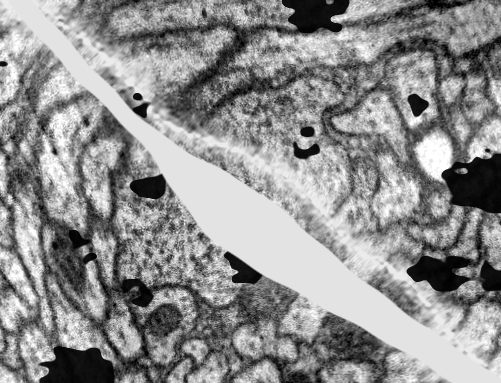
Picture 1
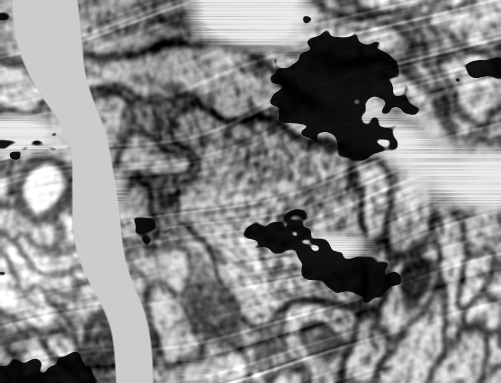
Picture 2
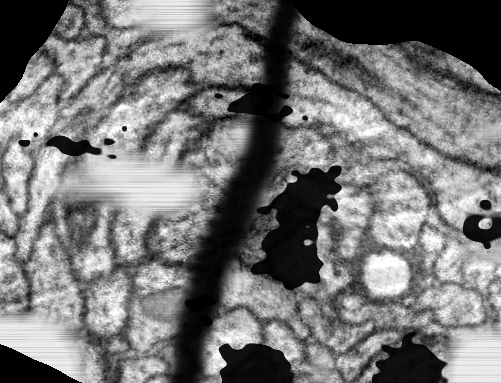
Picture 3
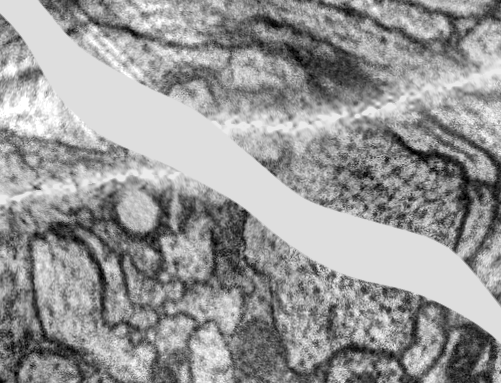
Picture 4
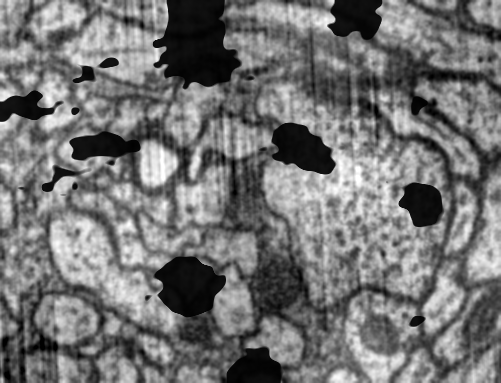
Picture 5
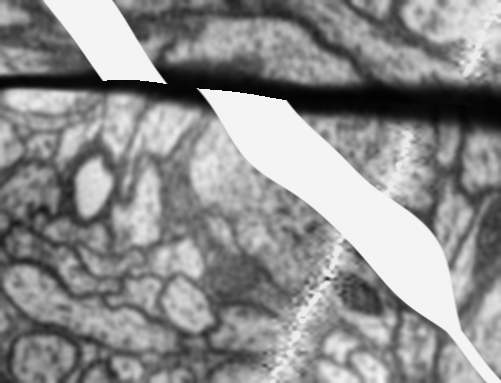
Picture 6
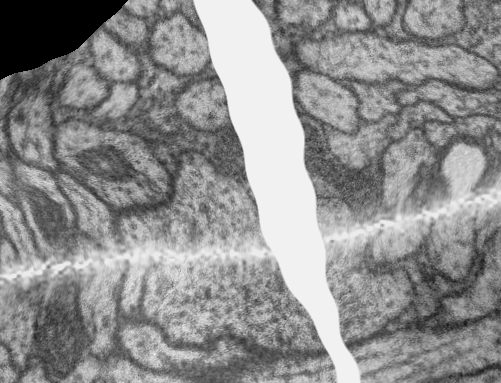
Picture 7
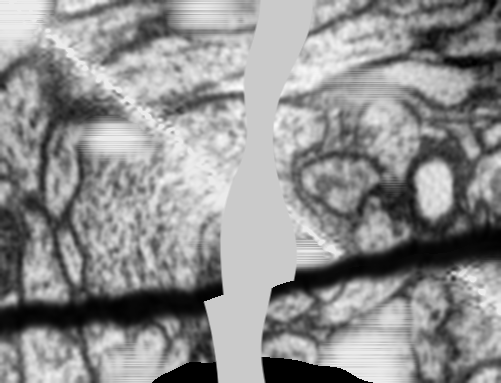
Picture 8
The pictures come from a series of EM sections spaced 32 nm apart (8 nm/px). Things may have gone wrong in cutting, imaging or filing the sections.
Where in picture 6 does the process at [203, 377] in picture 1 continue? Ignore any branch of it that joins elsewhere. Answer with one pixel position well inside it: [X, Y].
[342, 382]

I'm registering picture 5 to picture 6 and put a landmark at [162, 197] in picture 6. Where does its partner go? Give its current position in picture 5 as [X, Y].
[229, 186]

